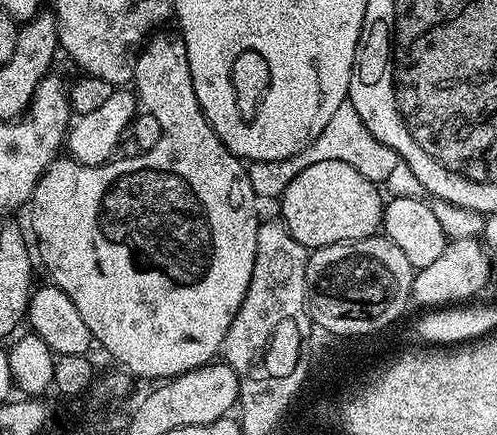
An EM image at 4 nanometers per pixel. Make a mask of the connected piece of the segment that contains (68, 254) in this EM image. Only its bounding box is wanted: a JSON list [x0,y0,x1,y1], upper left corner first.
[31,29,259,380]

